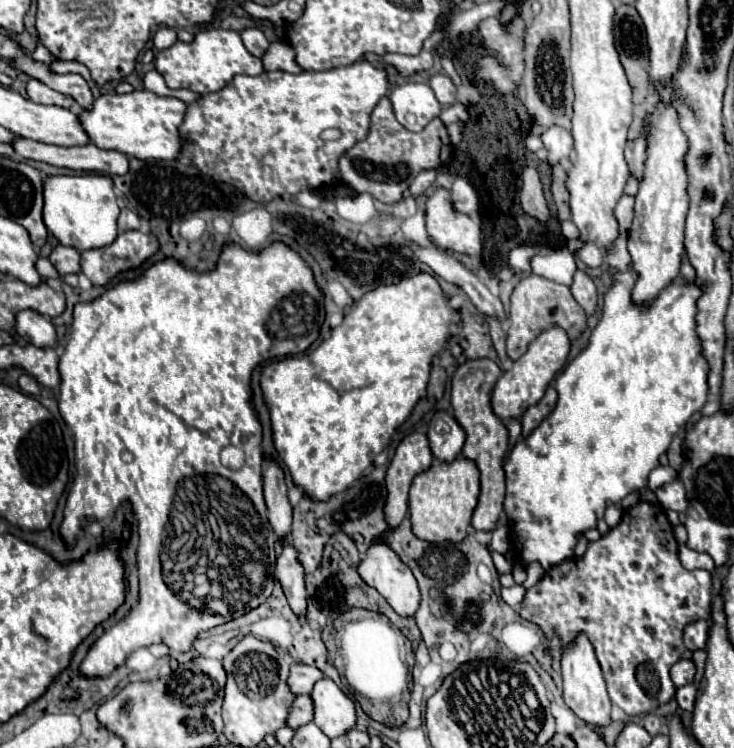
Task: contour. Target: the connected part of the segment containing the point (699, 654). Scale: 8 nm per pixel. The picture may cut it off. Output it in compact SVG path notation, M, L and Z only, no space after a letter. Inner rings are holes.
M694 650L694 652L692 652L692 660L694 660L694 664L696 664L696 682L700 682L700 678L704 676L706 650Z

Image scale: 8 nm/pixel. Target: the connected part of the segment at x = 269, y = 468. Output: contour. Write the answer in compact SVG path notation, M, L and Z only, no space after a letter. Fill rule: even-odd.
M272 460L266 462L266 470L264 470L264 498L268 506L270 524L278 534L278 540L286 542L292 532L292 506L286 496L284 472Z

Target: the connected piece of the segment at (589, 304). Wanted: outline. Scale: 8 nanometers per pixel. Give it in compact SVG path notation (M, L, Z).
M576 270L574 282L570 286L570 292L572 292L574 300L582 306L582 310L586 312L586 316L592 316L596 312L598 292L596 292L596 286L594 286L592 278L584 270Z

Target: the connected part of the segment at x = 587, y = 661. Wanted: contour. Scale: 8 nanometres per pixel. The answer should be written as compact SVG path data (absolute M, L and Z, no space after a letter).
M578 634L566 648L562 656L562 678L564 678L564 700L574 710L576 716L592 726L610 724L610 698L606 692L606 682L596 660L594 648L586 634Z

